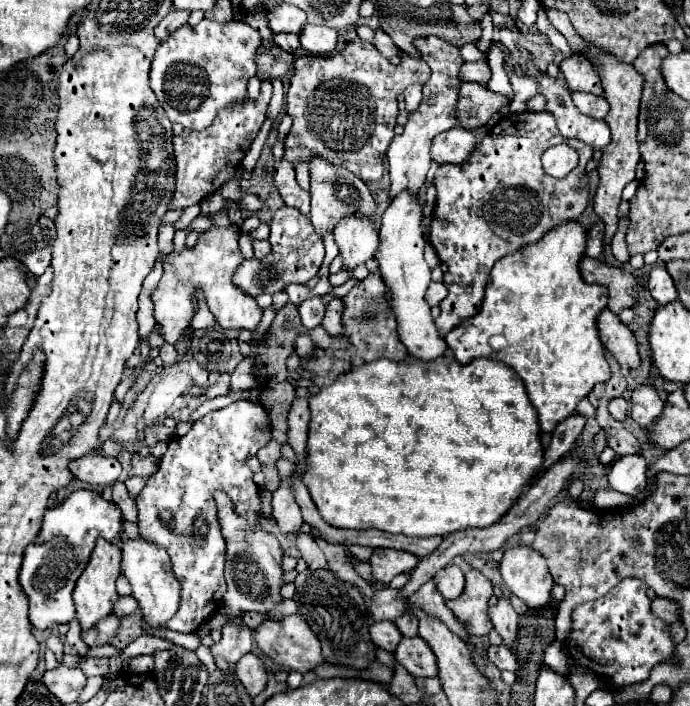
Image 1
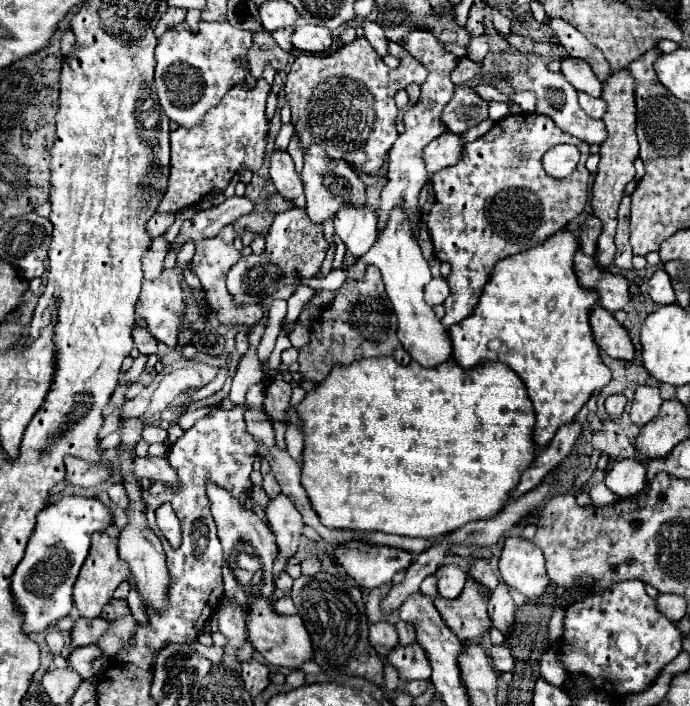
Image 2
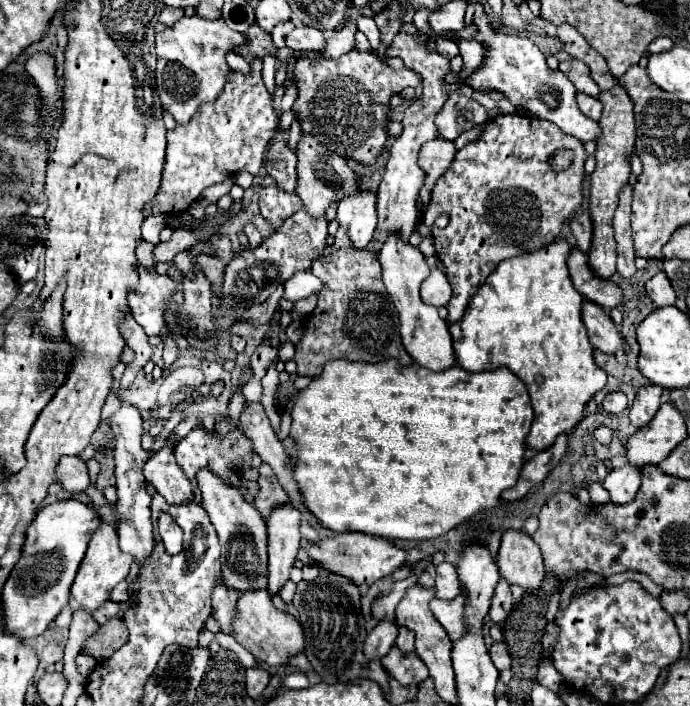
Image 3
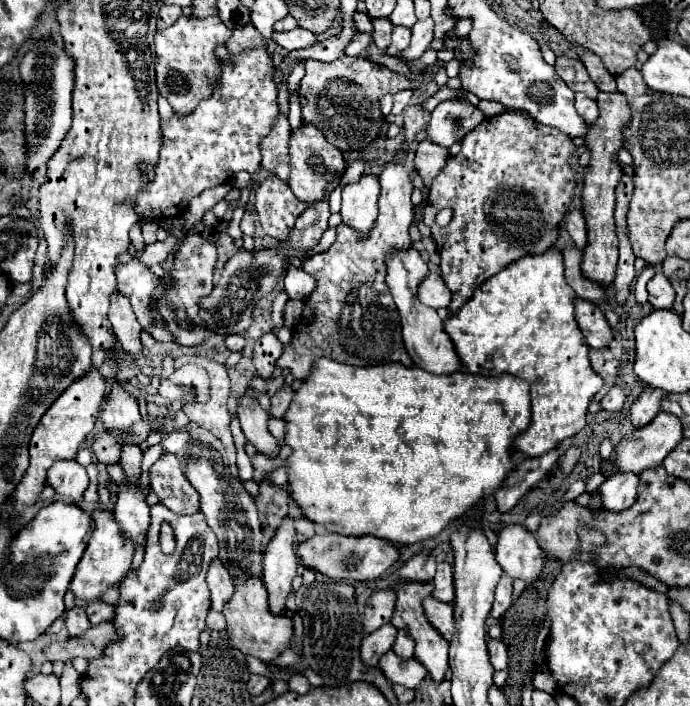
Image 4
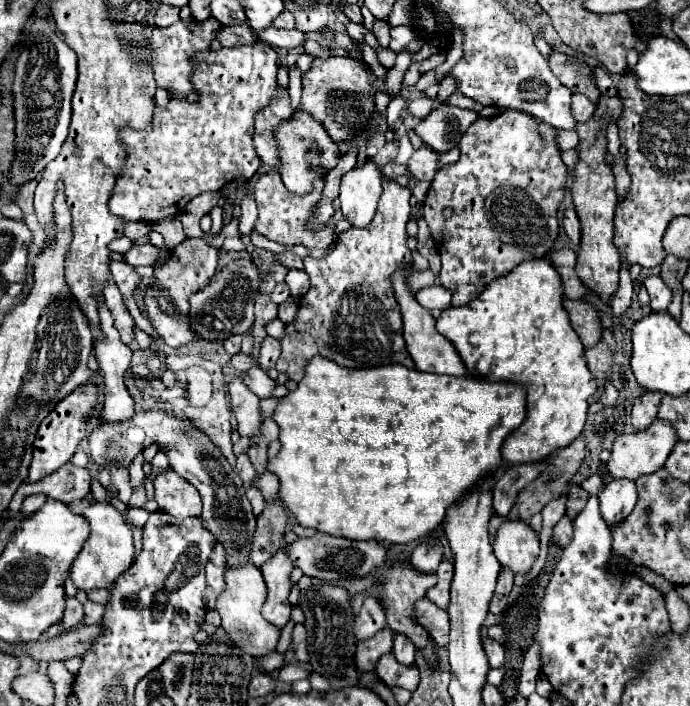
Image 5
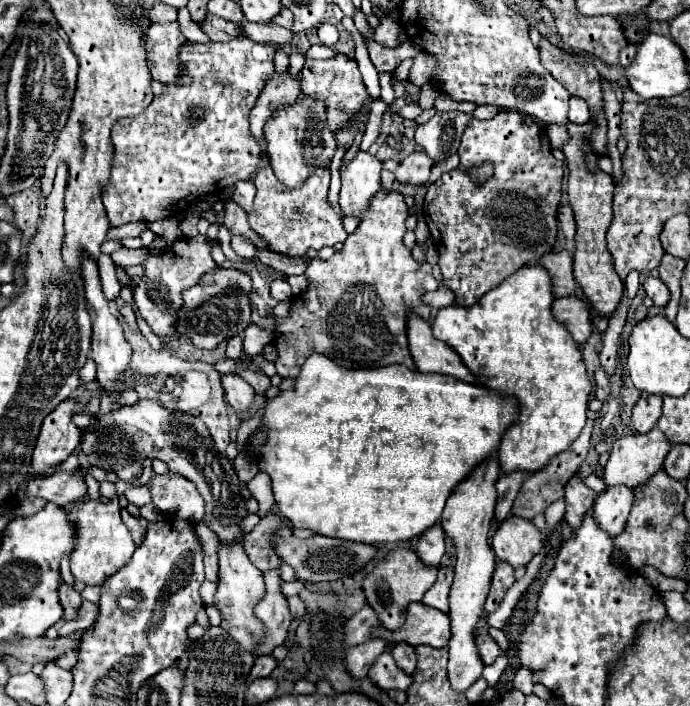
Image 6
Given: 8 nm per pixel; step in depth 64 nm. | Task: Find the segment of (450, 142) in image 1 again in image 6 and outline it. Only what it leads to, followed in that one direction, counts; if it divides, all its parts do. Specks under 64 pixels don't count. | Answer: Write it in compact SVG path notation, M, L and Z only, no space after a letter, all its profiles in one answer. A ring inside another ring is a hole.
M426 152L408 154L400 166L394 170L394 176L400 184L424 184L430 178L432 160Z

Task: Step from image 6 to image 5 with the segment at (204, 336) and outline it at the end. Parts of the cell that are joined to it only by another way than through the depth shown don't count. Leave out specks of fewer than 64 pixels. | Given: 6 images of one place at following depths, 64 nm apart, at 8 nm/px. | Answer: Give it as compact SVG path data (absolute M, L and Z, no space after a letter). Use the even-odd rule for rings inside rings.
M236 258L212 276L208 286L190 296L190 330L196 338L214 342L244 334L254 324L254 294L260 288L260 270L248 258Z

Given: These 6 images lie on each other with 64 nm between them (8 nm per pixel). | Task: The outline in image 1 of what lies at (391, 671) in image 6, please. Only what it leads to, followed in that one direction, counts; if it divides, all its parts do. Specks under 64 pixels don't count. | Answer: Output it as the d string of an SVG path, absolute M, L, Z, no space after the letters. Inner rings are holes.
M420 636L402 640L394 650L394 658L414 678L436 676L436 656Z

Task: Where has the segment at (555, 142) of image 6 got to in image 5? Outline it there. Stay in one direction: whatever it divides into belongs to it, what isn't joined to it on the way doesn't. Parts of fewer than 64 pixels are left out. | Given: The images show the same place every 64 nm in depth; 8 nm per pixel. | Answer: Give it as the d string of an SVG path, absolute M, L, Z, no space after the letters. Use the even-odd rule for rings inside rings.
M557 129L556 141L561 150L566 151L575 148L578 145L579 138L575 131Z

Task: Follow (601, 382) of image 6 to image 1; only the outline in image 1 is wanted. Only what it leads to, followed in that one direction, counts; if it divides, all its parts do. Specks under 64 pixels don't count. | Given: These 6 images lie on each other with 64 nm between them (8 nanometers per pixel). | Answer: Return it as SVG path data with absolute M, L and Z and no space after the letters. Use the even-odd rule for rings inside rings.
M622 396L612 398L610 404L608 404L608 412L612 414L612 418L616 418L616 420L620 420L620 422L626 418L626 410L628 410L628 402L626 402Z

